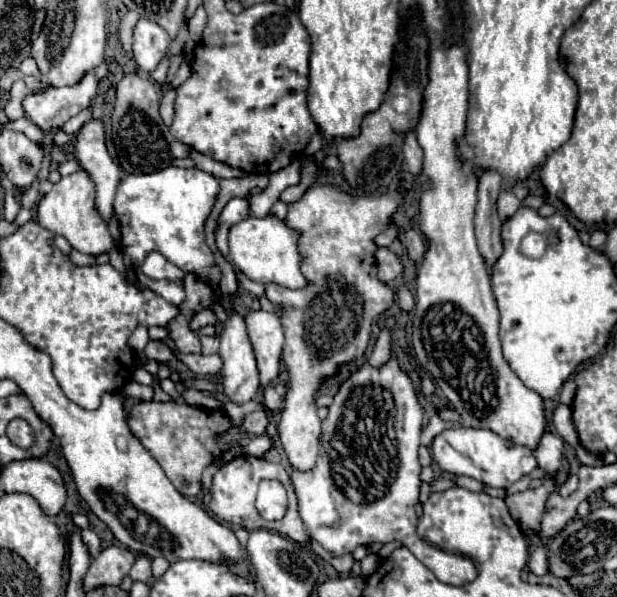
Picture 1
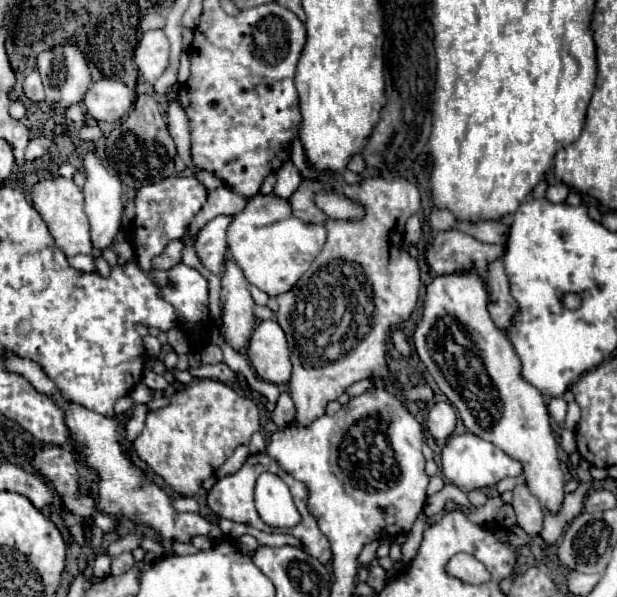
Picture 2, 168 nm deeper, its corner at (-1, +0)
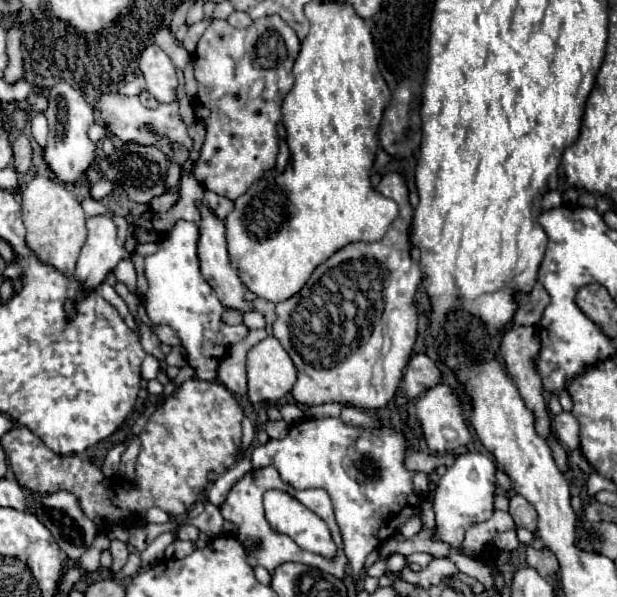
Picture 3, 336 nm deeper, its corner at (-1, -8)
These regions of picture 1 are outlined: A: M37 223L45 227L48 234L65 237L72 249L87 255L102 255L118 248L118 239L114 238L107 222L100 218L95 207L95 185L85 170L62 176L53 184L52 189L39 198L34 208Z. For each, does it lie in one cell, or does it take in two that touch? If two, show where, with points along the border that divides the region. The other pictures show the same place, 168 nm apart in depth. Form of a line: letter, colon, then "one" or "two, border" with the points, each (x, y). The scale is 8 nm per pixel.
A: one

